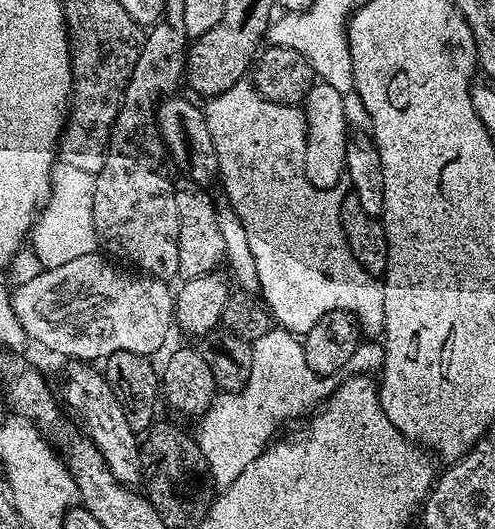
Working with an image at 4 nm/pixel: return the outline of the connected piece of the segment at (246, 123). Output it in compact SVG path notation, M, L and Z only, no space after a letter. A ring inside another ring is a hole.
M249 79L224 90L224 94L209 97L204 111L208 122L208 134L212 134L212 146L216 150L220 181L226 187L225 199L240 218L244 234L248 234L248 247L256 260L258 292L270 315L290 332L305 334L324 318L324 314L344 310L352 312L361 335L381 337L384 330L384 294L382 284L370 276L352 258L352 250L344 238L340 206L348 194L347 189L316 189L302 173L306 148L306 122L301 107L293 104L277 104L265 100L261 91Z

